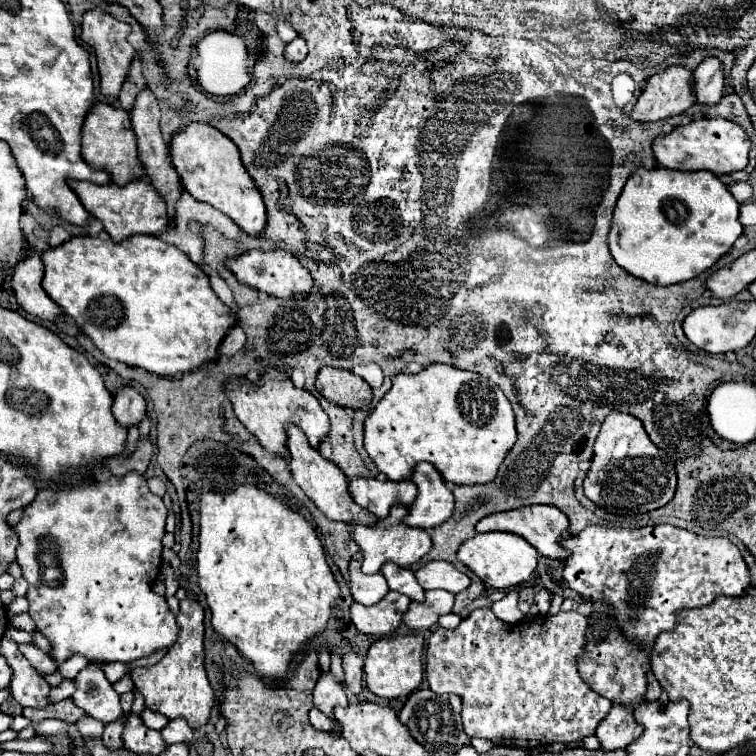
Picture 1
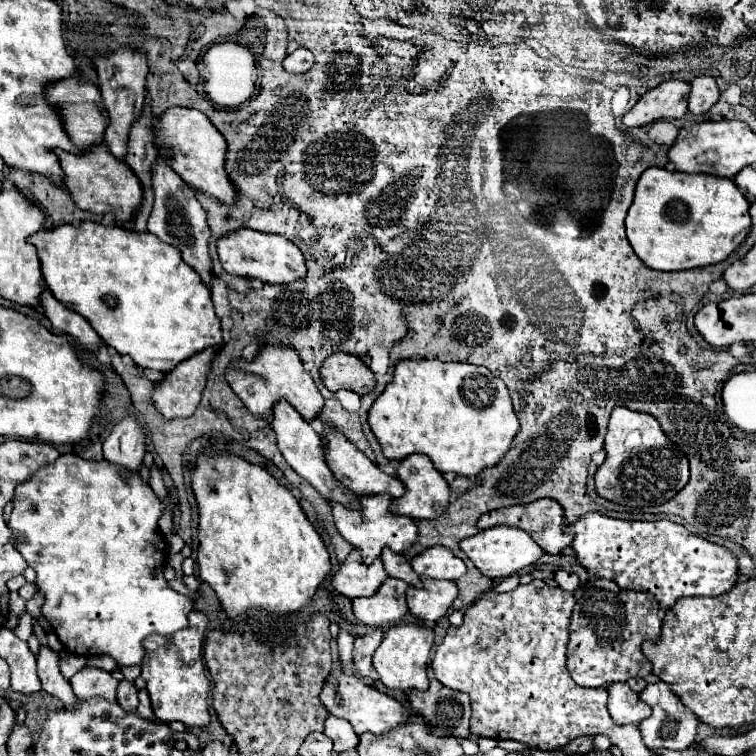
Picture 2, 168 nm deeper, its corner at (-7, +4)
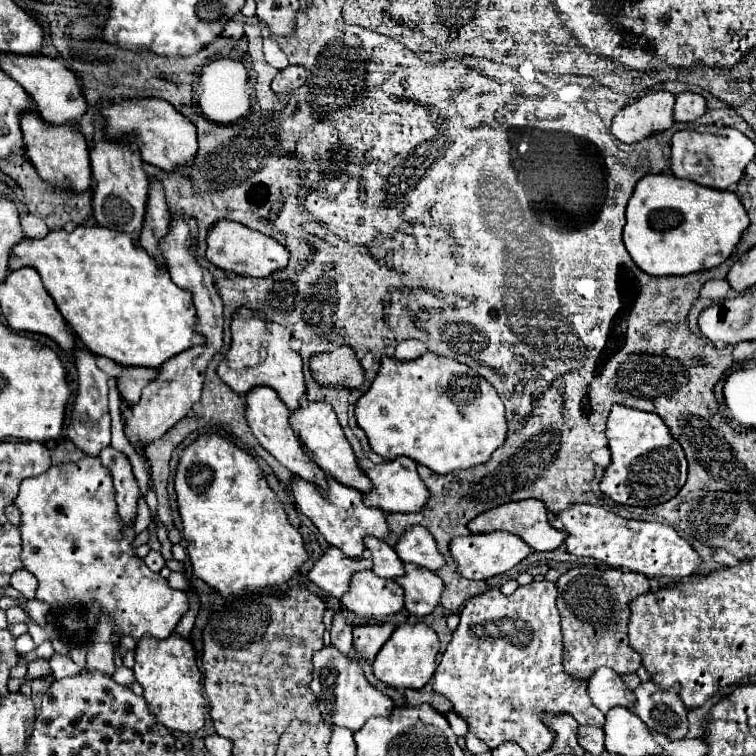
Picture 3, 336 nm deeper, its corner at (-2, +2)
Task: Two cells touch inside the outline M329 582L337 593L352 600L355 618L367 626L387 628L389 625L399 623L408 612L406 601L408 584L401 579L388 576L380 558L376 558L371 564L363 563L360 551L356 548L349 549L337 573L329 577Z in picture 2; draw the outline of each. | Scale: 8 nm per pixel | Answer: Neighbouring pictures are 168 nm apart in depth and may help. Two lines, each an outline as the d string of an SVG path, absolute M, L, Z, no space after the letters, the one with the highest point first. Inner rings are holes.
M351 548L340 563L337 573L329 577L329 582L337 593L353 600L374 595L387 577L380 558L376 558L371 564L365 564L360 551Z
M388 576L374 595L352 600L353 614L358 621L373 628L399 623L408 612L406 591L408 584Z

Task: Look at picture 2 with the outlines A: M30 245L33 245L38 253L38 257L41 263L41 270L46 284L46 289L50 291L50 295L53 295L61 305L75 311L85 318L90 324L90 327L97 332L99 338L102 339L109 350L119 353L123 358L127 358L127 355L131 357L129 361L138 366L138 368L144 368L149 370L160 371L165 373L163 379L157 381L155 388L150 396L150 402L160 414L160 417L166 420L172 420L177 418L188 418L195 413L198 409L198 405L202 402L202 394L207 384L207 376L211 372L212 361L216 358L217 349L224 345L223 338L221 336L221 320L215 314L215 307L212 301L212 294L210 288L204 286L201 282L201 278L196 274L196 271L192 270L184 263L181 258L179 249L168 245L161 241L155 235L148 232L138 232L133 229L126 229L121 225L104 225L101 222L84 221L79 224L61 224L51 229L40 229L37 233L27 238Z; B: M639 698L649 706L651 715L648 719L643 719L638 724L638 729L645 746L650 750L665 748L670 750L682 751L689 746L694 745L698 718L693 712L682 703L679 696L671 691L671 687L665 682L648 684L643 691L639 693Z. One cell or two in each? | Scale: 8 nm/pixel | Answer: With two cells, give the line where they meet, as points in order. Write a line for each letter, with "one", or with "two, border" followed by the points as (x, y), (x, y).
A: two, border (216, 349), (213, 346), (209, 346), (199, 350), (165, 373)
B: one

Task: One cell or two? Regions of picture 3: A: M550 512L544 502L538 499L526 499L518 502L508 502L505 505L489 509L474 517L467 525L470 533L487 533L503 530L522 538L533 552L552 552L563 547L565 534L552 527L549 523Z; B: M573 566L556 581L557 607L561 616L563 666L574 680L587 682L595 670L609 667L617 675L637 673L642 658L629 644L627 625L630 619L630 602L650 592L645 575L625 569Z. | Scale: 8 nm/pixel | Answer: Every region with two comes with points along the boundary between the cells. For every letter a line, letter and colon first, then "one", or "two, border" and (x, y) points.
A: one
B: one

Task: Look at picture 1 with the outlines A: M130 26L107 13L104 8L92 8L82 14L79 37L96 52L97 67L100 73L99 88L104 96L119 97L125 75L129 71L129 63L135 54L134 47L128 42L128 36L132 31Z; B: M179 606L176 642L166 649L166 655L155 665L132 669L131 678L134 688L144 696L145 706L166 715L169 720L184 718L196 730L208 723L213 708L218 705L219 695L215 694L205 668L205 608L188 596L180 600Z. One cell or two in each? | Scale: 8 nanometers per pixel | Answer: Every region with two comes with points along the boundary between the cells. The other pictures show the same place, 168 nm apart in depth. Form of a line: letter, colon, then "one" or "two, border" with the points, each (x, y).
A: one
B: one

